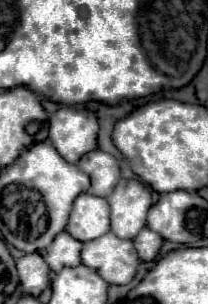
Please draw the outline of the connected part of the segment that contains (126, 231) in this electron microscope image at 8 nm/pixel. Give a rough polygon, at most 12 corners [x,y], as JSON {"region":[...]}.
{"region":[[120,179],[108,203],[112,233],[134,239],[152,195],[138,179]]}

